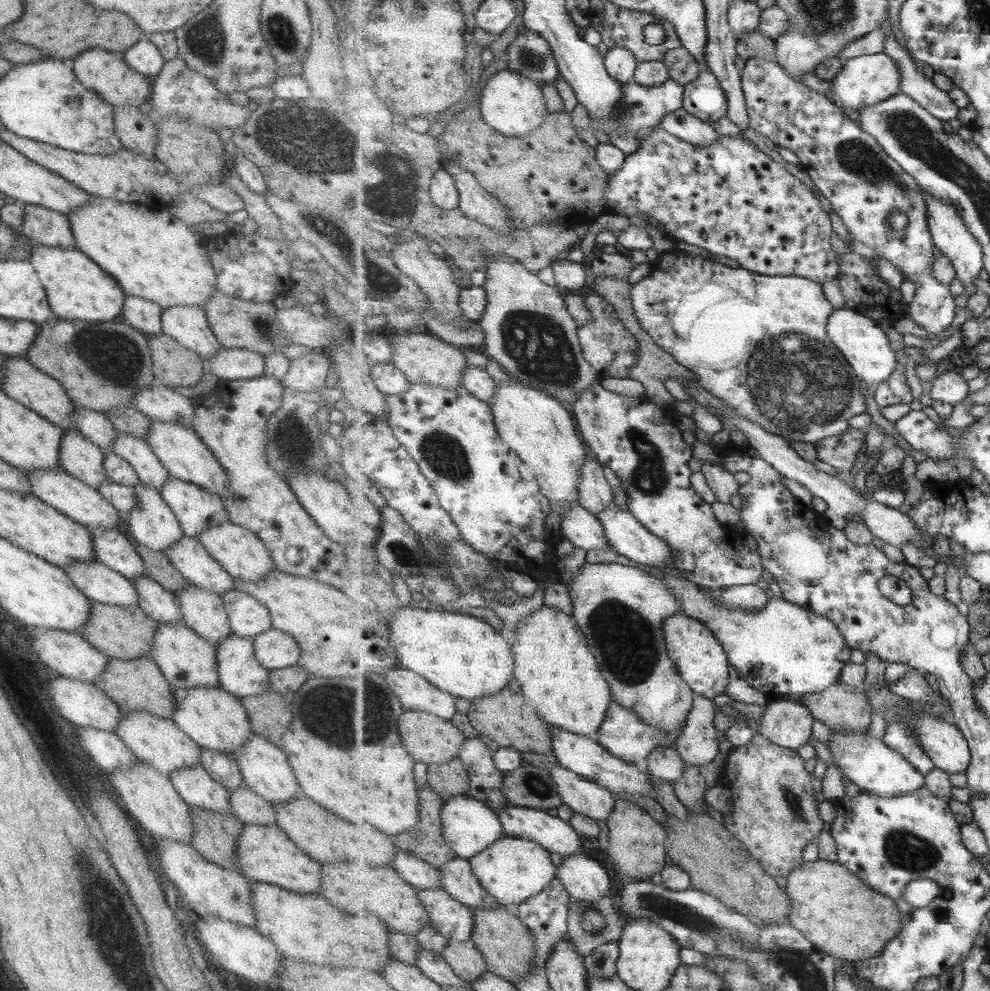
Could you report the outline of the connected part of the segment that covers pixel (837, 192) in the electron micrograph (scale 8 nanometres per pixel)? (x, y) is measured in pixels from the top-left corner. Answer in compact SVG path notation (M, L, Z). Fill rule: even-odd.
M751 55L742 70L742 86L746 95L751 128L767 136L780 147L787 148L800 159L801 169L810 176L818 191L829 201L833 210L843 219L855 241L871 247L881 258L897 265L901 272L915 283L915 295L909 304L910 319L931 334L945 332L962 304L957 296L951 294L949 285L939 282L934 276L933 248L934 236L930 230L930 211L927 210L926 196L917 183L898 162L887 154L878 139L862 129L861 124L845 116L842 108L827 95L806 86L804 82L791 78L779 65L777 56ZM895 209L909 215L909 226L905 230L895 230L891 226L891 213Z

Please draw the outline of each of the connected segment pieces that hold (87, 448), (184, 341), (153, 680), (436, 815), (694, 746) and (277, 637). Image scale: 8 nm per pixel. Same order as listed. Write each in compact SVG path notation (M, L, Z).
M77 430L63 431L59 440L58 467L87 486L96 489L108 482L103 469L105 451L87 440Z
M197 306L163 308L161 332L198 354L202 360L207 360L224 348L209 329L204 310Z
M108 657L103 672L93 680L93 684L122 711L145 710L159 718L171 719L171 714L175 710L174 687L165 680L155 661L148 657L131 658L131 660Z
M428 786L425 790L419 790L419 794L421 794L419 822L411 826L409 832L393 836L393 840L397 842L399 848L441 869L441 866L458 857L445 839L442 825L445 802Z
M694 696L691 714L676 742L677 750L686 764L705 766L717 758L722 732L716 728L716 714L711 698Z
M263 630L252 638L255 658L268 670L297 664L300 649L294 638L281 630Z

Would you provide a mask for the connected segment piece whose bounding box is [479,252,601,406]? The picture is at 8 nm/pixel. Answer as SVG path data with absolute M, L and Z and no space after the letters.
M505 252L491 254L487 258L485 274L486 282L482 286L487 291L487 308L479 324L485 336L486 353L504 367L510 377L535 387L535 390L545 391L553 398L559 398L559 402L563 404L573 406L579 396L599 381L601 376L583 355L579 338L580 327L577 326L575 318L567 312L565 292L558 286L549 286L539 280L539 276Z

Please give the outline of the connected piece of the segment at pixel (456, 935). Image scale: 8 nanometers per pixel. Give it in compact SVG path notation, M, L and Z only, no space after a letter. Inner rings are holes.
M445 889L418 890L417 895L431 917L431 926L449 940L469 941L475 930L471 907L454 899Z

